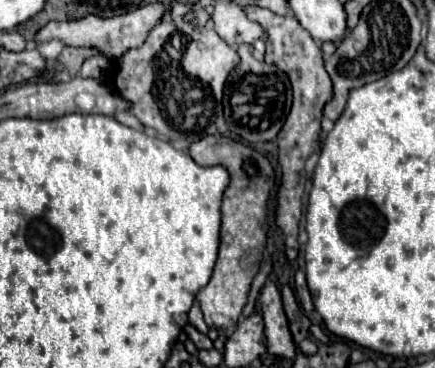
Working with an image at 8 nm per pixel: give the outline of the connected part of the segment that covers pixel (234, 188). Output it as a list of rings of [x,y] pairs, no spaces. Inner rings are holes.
[[[207,136],[199,142],[193,142],[189,154],[199,166],[211,166],[211,164],[225,166],[231,176],[221,206],[223,218],[221,218],[219,258],[209,284],[197,294],[197,302],[201,304],[205,324],[209,328],[227,330],[237,324],[241,310],[247,302],[251,280],[257,274],[259,262],[263,258],[263,246],[265,246],[263,224],[267,222],[265,206],[269,200],[269,192],[273,188],[273,168],[265,156],[225,136]]]

